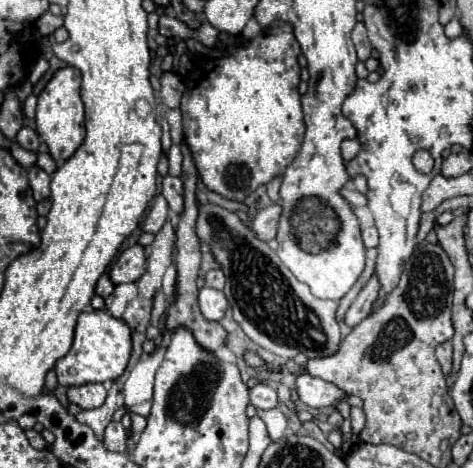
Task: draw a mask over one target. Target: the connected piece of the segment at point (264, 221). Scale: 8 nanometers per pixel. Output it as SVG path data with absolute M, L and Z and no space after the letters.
M270 205L262 211L258 211L258 215L254 217L250 229L254 231L254 235L260 241L270 241L276 237L278 231L278 217L280 217L280 205Z

